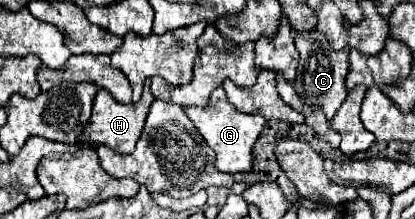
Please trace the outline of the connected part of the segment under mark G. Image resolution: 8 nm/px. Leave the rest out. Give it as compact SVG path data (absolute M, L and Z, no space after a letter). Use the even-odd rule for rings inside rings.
M218 87L212 97L210 97L210 103L206 109L200 109L200 107L188 107L184 109L188 119L196 125L198 133L204 137L204 141L208 143L208 147L216 153L216 159L214 159L214 167L222 173L250 173L252 171L252 165L254 165L254 157L252 157L252 149L254 149L254 143L258 141L260 137L260 131L264 129L266 125L266 119L258 117L258 115L246 115L246 113L240 113L236 111L228 99L226 99L226 93L222 87Z

